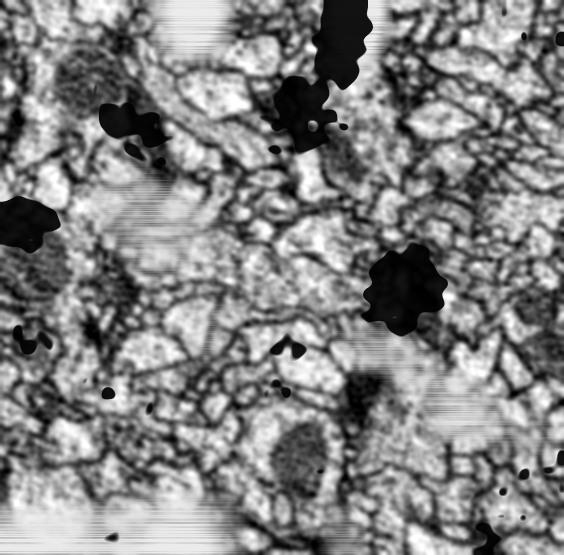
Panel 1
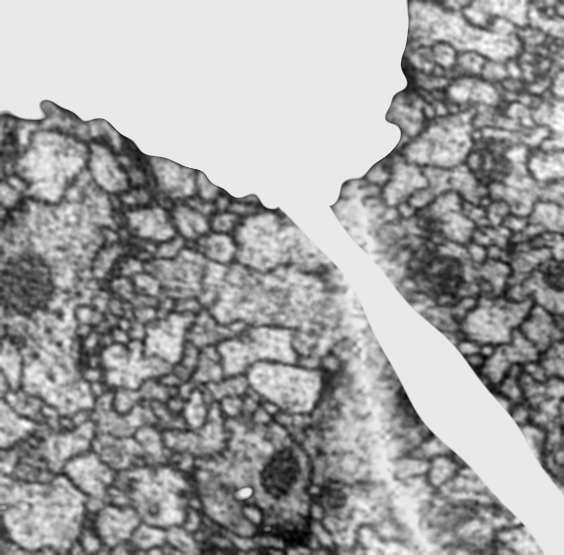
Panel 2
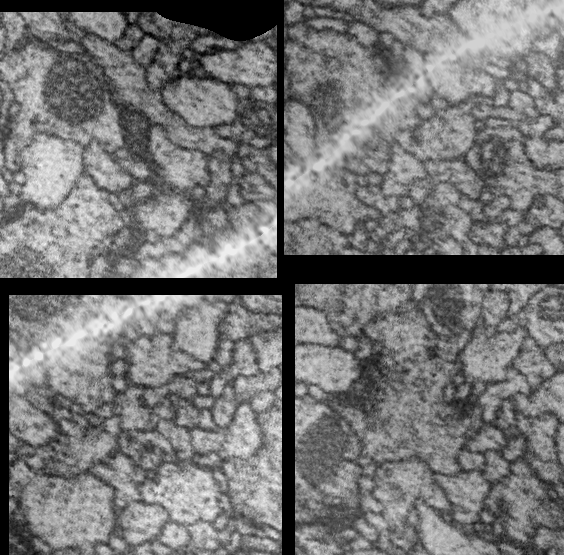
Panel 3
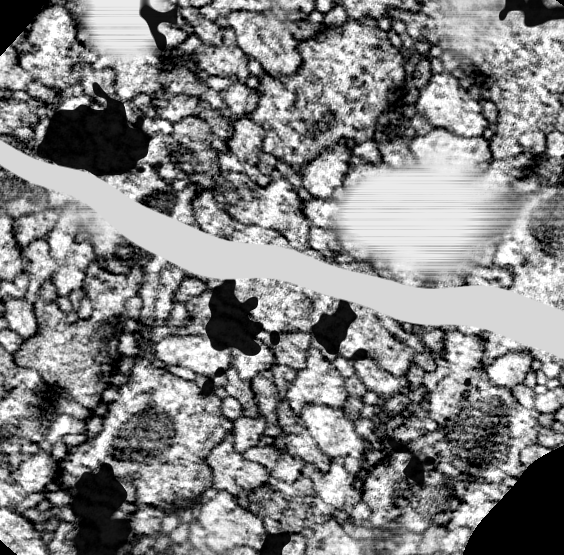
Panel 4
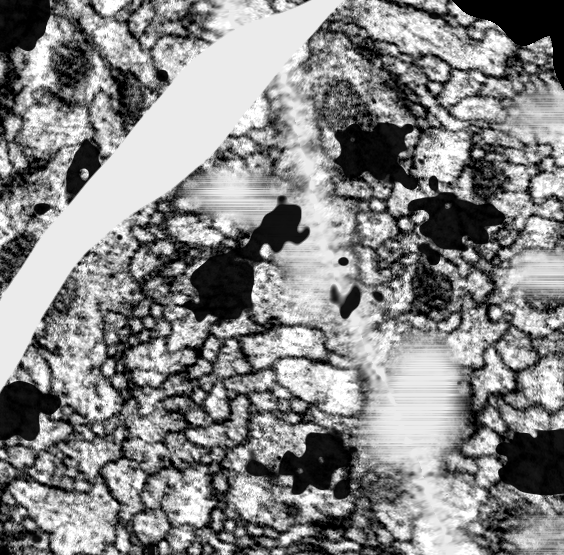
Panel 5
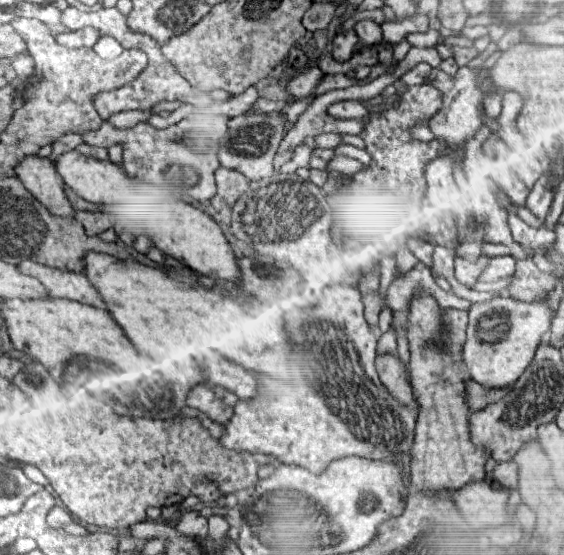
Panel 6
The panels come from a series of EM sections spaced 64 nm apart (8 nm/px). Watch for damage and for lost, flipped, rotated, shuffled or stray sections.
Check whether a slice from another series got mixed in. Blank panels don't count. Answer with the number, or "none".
6

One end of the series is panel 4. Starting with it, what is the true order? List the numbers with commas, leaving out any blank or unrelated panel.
4, 1, 3, 2, 5

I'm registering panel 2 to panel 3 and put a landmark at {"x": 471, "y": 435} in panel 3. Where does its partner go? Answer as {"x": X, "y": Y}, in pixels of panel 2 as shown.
{"x": 419, "y": 443}

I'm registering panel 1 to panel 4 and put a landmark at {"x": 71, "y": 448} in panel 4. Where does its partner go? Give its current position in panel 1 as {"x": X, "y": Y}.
{"x": 351, "y": 519}

